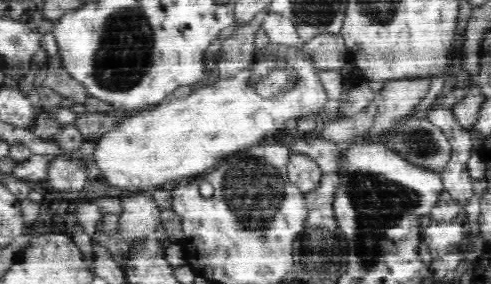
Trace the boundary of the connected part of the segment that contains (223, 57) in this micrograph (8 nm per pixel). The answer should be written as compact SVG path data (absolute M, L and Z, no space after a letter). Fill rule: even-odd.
M257 16L251 23L239 27L231 36L221 41L221 54L216 64L221 79L251 70L257 50L255 34L262 23L263 17Z

